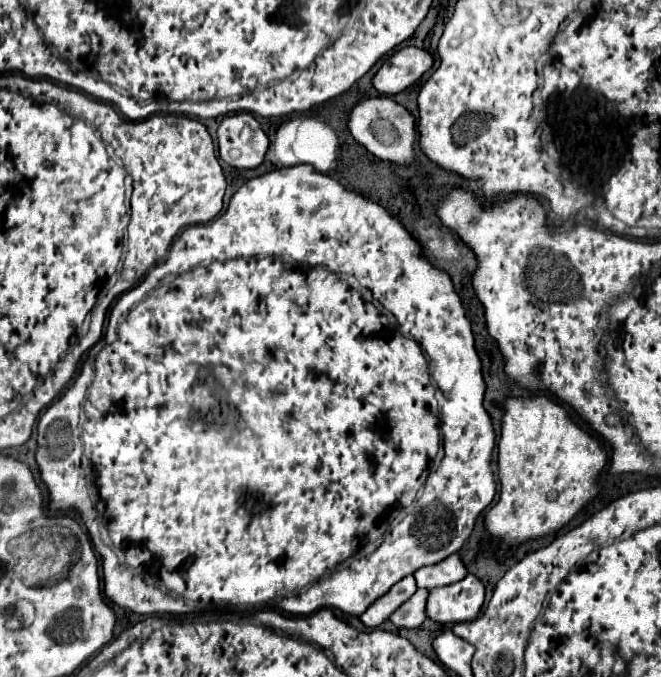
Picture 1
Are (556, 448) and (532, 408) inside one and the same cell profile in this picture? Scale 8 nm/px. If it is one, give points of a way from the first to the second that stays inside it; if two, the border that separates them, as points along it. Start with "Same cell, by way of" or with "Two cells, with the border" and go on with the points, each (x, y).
Same cell, by way of (546, 407)

